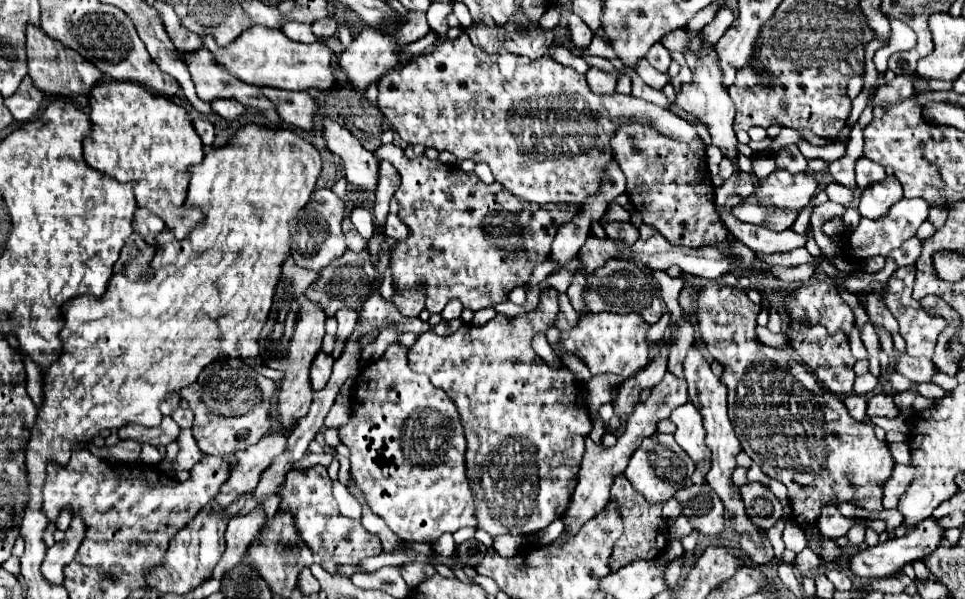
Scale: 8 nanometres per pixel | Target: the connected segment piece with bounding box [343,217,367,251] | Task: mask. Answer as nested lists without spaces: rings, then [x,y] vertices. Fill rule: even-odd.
[[[349,217],[343,219],[343,233],[345,233],[345,239],[347,239],[347,249],[351,251],[363,251],[367,247],[367,239],[363,239],[357,229],[351,225]]]

